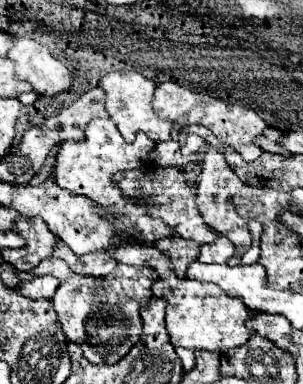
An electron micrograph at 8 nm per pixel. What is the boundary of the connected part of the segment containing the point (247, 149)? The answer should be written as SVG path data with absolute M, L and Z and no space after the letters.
M164 82L164 84L156 86L152 106L154 106L156 114L166 118L166 120L172 120L172 122L178 122L178 124L202 124L202 126L210 128L214 132L214 136L222 144L226 144L232 150L236 150L246 162L252 162L252 160L260 158L260 154L262 154L260 146L256 148L256 136L260 136L268 126L250 108L244 108L244 106L238 106L238 104L230 104L230 102L220 100L220 98L212 98L208 94L192 92L192 90L188 90L184 86L178 86L174 82Z

